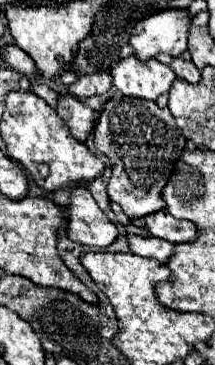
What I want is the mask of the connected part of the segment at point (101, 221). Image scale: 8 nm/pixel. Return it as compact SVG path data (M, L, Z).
M77 187L71 193L67 225L69 239L87 247L105 249L119 237L115 223L107 219L107 215L99 209L93 195L85 187Z

